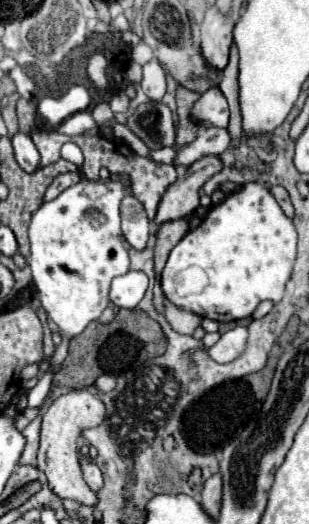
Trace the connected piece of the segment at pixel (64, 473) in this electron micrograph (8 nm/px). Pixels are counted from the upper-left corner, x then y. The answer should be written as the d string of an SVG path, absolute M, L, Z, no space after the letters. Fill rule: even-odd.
M90 388L72 390L58 400L52 402L52 406L42 416L42 434L40 434L40 450L38 450L38 468L46 474L50 488L60 498L74 498L76 502L84 506L92 506L96 502L96 494L90 490L90 486L82 478L80 468L80 454L78 454L78 438L84 428L94 428L104 420L104 402L100 402L100 396L90 392Z

